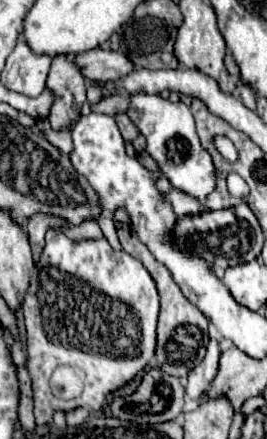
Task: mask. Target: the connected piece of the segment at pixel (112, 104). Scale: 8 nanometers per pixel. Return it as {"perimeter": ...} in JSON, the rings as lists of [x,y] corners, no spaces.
{"perimeter":[[[121,95],[104,97],[99,103],[91,105],[91,110],[97,113],[104,113],[114,116],[117,113],[126,112],[129,100]]]}

